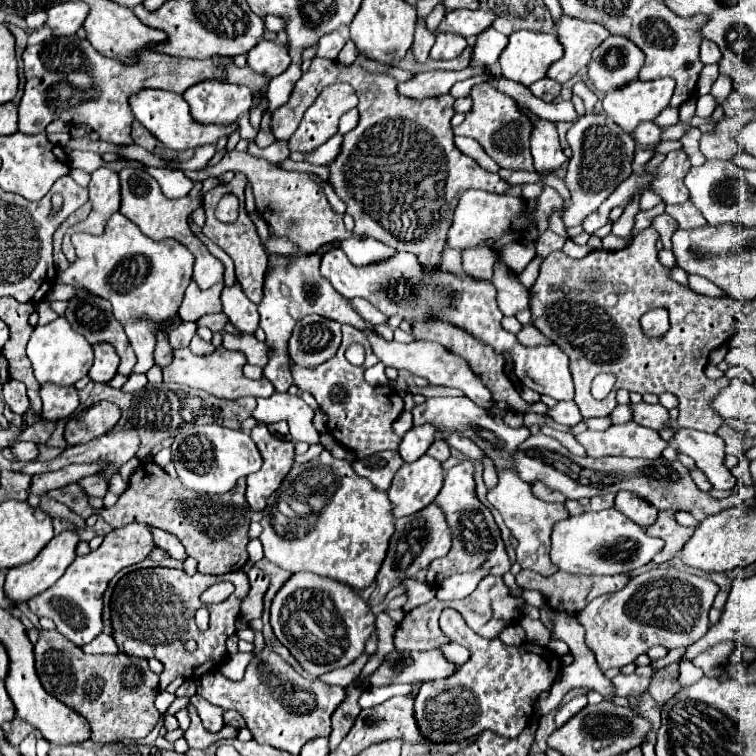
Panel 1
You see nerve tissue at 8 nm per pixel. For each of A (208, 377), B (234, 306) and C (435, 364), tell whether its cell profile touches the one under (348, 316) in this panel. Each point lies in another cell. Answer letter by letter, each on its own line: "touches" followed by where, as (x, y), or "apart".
A: touches (270, 382)
B: touches (258, 315)
C: touches (378, 336)

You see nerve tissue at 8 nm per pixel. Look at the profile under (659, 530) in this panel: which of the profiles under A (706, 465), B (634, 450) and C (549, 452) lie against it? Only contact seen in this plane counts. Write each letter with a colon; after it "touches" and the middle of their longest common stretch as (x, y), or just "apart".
A: apart
B: apart
C: touches (666, 511)

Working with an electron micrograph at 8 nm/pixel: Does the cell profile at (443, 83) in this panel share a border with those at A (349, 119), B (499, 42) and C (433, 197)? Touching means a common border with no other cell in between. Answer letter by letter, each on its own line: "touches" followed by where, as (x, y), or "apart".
A: apart
B: touches (479, 64)
C: touches (416, 97)

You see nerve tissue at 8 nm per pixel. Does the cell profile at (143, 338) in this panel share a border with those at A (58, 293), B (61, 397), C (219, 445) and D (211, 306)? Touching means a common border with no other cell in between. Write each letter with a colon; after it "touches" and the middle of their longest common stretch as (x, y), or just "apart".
A: touches (66, 284)
B: apart
C: apart
D: touches (183, 297)

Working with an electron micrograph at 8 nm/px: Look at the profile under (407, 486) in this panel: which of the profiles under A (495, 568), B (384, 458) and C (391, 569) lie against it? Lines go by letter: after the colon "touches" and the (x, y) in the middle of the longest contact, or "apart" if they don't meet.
A: touches (441, 487)
B: touches (394, 475)
C: touches (415, 512)

